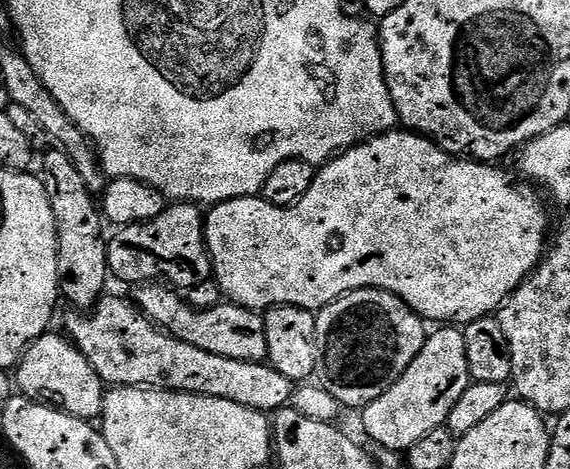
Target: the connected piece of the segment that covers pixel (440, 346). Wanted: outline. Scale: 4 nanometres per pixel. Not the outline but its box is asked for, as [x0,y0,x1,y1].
[362,325,472,453]

